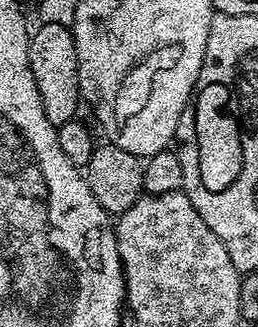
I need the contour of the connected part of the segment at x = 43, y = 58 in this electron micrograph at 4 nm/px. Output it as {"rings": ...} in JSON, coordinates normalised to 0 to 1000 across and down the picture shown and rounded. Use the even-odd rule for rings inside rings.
{"rings":[[[159,70],[128,92],[109,156],[109,193],[124,205],[124,242],[140,242],[140,278],[155,278],[155,315],[171,315],[171,352],[186,376],[233,385],[306,355],[302,183],[295,131],[275,80],[233,70]]]}

